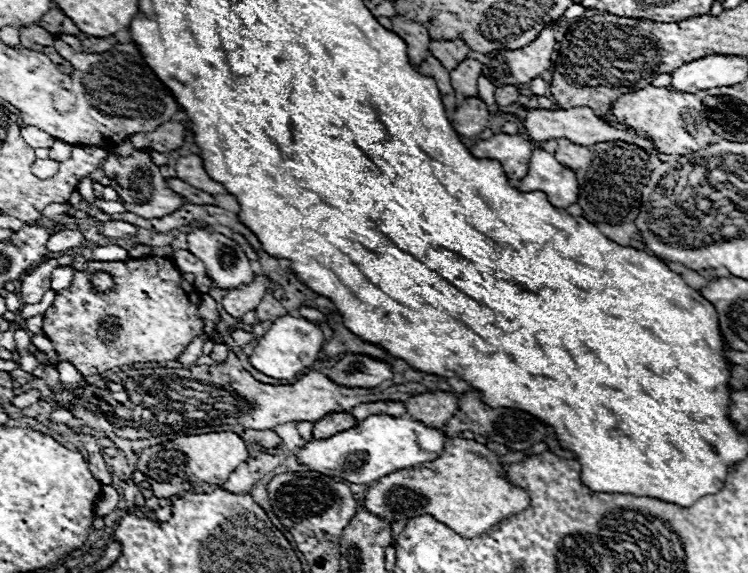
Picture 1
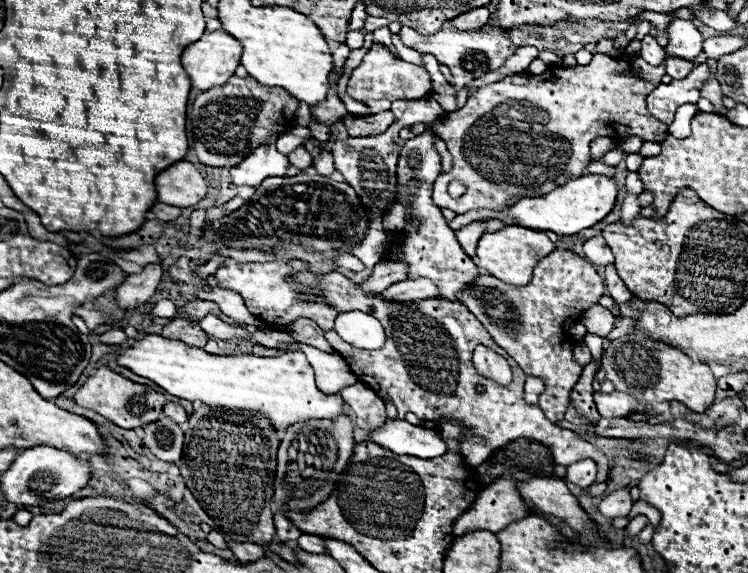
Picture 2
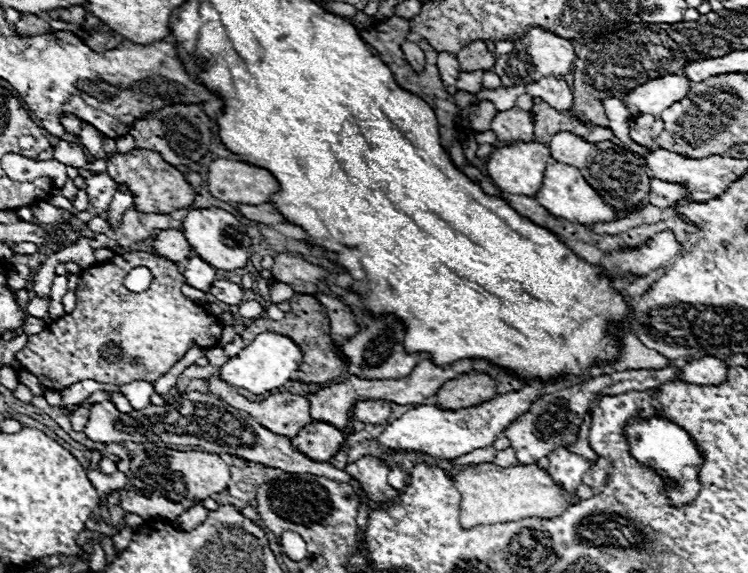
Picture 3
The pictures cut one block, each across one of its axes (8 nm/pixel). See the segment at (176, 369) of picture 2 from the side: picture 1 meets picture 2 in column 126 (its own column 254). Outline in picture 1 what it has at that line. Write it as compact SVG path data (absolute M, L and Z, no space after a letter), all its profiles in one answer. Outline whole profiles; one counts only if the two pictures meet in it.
M282 316L272 322L272 326L266 330L264 336L258 338L258 344L252 350L252 354L248 356L248 360L258 372L262 372L270 378L288 380L288 378L294 378L296 374L300 374L302 368L308 368L318 360L318 352L320 352L322 344L324 344L324 334L320 332L318 326L314 326L312 322L308 322L304 318Z

